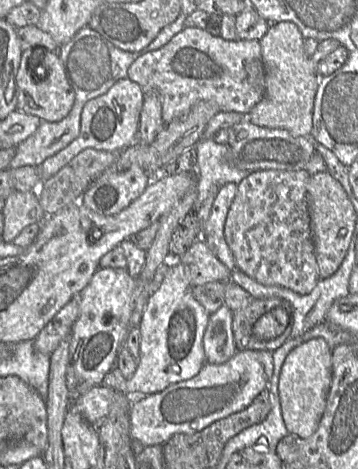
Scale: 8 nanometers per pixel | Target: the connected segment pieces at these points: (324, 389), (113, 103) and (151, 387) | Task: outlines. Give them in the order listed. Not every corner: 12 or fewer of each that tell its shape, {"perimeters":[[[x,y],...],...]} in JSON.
{"perimeters":[[[323,338],[295,347],[278,383],[289,434],[317,430],[332,381]],[[123,78],[82,109],[80,133],[38,168],[49,179],[85,149],[138,139],[144,92]],[[172,259],[139,325],[135,374],[102,385],[161,392],[206,363],[209,315]]]}

